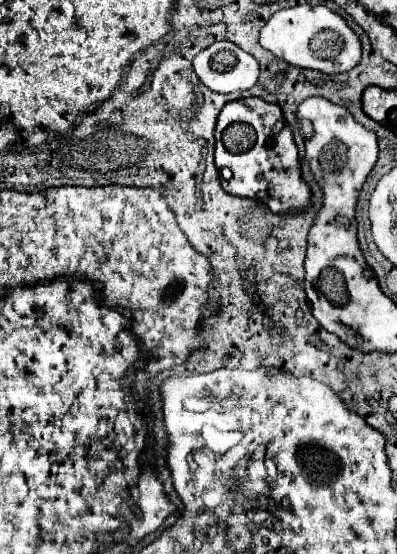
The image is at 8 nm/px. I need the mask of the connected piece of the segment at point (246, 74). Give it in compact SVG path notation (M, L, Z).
M216 41L194 57L194 71L216 93L246 91L260 75L258 61L230 41Z

